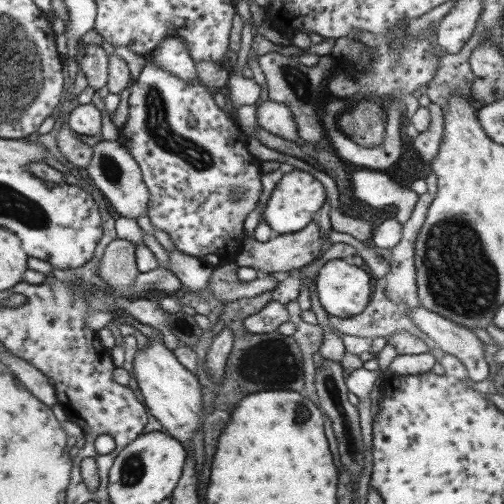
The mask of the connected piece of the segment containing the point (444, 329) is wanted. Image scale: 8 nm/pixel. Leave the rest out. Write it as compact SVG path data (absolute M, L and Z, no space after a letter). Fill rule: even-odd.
M422 306L411 311L411 322L423 337L439 348L440 353L453 354L462 361L468 371L468 380L480 382L490 378L484 344L472 330L426 311Z

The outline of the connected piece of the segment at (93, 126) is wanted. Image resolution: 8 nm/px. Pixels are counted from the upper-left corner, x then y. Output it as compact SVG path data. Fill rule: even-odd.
M92 103L75 104L66 107L62 113L69 127L77 134L100 136L102 130L102 114Z

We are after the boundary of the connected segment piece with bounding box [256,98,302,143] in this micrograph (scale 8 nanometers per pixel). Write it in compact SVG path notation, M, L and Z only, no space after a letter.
M269 98L260 105L256 105L256 109L258 109L258 112L256 112L258 124L264 130L268 130L268 132L276 134L284 140L290 140L290 142L302 142L298 136L298 127L296 127L294 115L284 104L274 102Z

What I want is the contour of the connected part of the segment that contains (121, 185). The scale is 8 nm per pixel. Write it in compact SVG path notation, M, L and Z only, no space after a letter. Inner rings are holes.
M101 138L96 145L92 146L92 158L86 170L96 188L114 206L118 214L132 220L136 220L138 216L147 216L150 191L142 181L139 164L118 140L109 141Z

